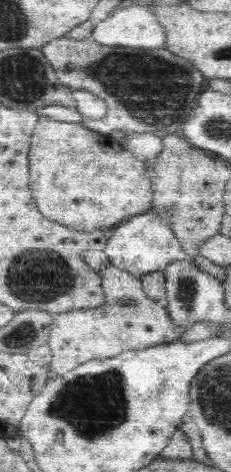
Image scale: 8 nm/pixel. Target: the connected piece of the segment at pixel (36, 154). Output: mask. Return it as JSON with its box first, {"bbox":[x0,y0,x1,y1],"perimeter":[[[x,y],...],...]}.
{"bbox":[29,116,153,233],"perimeter":[[[47,116],[39,117],[31,138],[29,164],[30,188],[40,212],[50,220],[56,220],[80,232],[91,233],[96,229],[114,228],[126,219],[151,208],[153,192],[144,163],[110,135],[91,131],[80,123],[58,122]]]}

